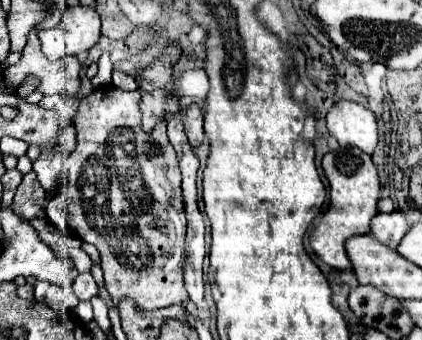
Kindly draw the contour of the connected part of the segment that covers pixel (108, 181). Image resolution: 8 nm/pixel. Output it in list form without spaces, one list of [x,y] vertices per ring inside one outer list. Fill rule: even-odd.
[[[124,91],[124,107],[80,107],[74,117],[76,127],[76,149],[66,161],[68,185],[68,223],[86,243],[92,243],[100,251],[104,287],[118,309],[122,299],[134,301],[138,311],[160,309],[174,303],[174,297],[188,301],[184,289],[184,259],[186,259],[186,217],[182,203],[182,175],[178,157],[166,135],[166,123],[160,119],[158,125],[148,133],[142,129],[140,113],[140,91]]]

